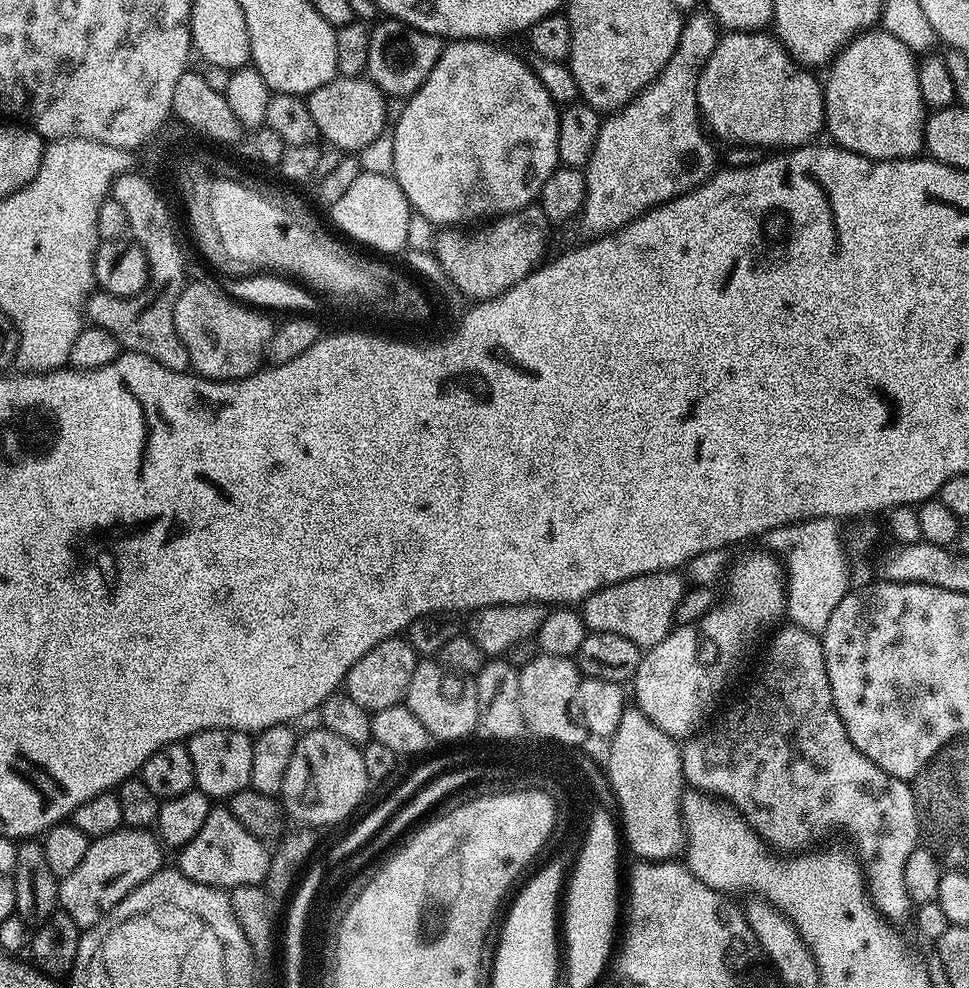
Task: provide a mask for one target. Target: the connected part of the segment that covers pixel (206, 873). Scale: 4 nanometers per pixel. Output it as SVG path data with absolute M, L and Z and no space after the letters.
M214 806L210 814L206 814L202 830L198 830L198 834L179 849L178 870L186 874L186 878L211 888L231 890L238 886L263 885L270 855L269 849L264 848L267 848L265 841L250 834L250 830L246 830L246 826L242 826L227 807Z

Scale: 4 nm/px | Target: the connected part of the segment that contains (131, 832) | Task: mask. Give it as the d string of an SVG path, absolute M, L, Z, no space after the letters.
M122 826L116 832L95 837L89 843L86 858L82 858L81 864L59 881L59 907L74 918L81 930L93 928L107 912L118 906L118 902L122 902L122 898L126 898L126 894L160 871L165 863L163 851L161 841L151 831L142 828Z

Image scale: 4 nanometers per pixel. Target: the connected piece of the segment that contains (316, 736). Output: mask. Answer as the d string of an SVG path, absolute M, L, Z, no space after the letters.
M316 726L313 732L308 732L297 739L294 755L290 757L290 766L286 766L286 778L282 778L282 790L279 799L289 817L292 816L304 826L319 830L326 829L327 824L340 824L360 803L370 789L370 781L366 778L366 766L362 762L360 748L346 742L346 738L338 738L338 734L327 732L322 726Z

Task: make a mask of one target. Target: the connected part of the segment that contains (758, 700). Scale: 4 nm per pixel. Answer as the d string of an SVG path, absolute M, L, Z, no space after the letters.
M795 626L787 627L769 642L768 653L764 656L764 665L760 668L760 677L749 686L748 693L737 704L730 705L721 714L717 724L709 723L703 730L683 741L680 757L682 758L684 779L695 791L719 798L725 805L735 809L761 841L780 854L799 854L824 842L819 842L819 840L826 839L831 832L845 832L849 840L847 843L854 849L854 855L860 861L860 867L864 869L864 879L868 885L868 896L872 899L872 905L889 922L904 920L907 916L909 919L914 905L912 899L906 894L906 858L910 858L910 854L922 840L920 815L916 812L916 799L912 793L912 785L909 781L894 778L890 774L886 774L886 770L874 766L874 762L870 762L870 758L866 758L866 754L862 754L862 750L858 750L858 746L854 746L854 742L850 742L850 738L846 734L846 726L834 706L830 678L826 674L826 658L821 637L817 633L807 632Z

